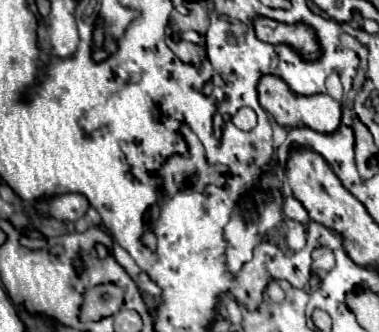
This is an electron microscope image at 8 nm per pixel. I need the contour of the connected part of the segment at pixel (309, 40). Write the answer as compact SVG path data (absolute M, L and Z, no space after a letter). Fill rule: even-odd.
M256 16L254 30L258 40L268 44L290 44L308 60L320 54L314 30L304 24L282 24L266 16Z

